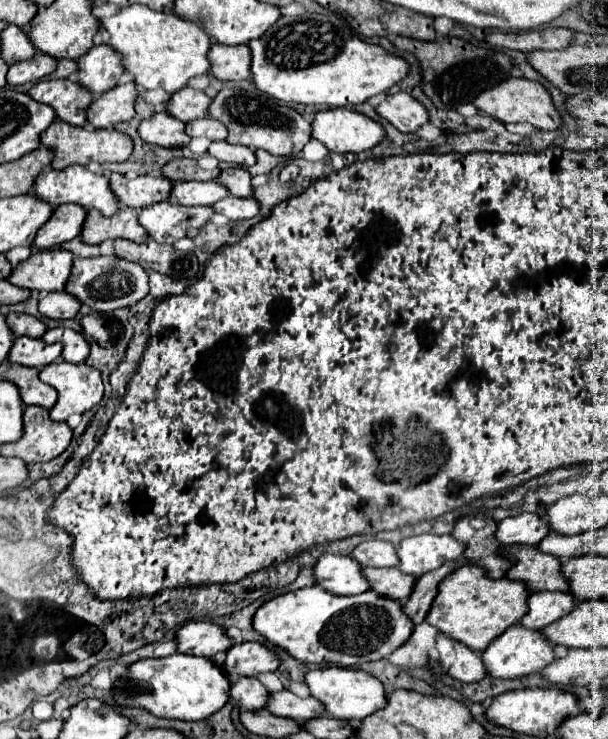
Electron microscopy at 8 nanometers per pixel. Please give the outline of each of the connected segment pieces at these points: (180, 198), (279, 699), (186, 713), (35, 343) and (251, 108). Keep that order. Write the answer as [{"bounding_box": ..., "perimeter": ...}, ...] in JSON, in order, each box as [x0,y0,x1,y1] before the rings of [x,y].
[{"bounding_box":[169,182,229,206],"perimeter":[[[175,182],[169,202],[179,206],[211,206],[229,196],[219,182]]]},{"bounding_box":[267,690,325,722],"perimeter":[[[281,690],[281,692],[273,692],[267,704],[267,710],[273,712],[275,716],[287,716],[293,718],[297,722],[307,722],[319,716],[325,716],[323,712],[323,704],[319,704],[319,700],[315,700],[313,696],[309,698],[299,698],[289,690]]]},{"bounding_box":[115,654,231,720],"perimeter":[[[173,654],[167,658],[147,658],[131,664],[123,684],[115,690],[117,708],[143,706],[151,714],[161,718],[179,720],[205,720],[229,702],[231,682],[227,672],[211,658],[199,658],[191,654]]]},{"bounding_box":[7,336,61,368],"perimeter":[[[19,336],[11,346],[11,354],[7,356],[7,360],[29,368],[43,368],[55,362],[61,356],[61,350],[61,344],[45,344],[43,340]]]},{"bounding_box":[209,88,311,156],"perimeter":[[[221,88],[209,104],[209,116],[227,126],[227,142],[247,148],[261,148],[273,156],[297,156],[311,140],[311,124],[293,108],[283,106],[265,94],[247,94],[233,88]]]}]

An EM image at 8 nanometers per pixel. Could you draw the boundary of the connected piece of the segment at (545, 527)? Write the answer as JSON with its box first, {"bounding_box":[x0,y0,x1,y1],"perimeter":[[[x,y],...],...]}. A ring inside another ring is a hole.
{"bounding_box":[497,514,551,546],"perimeter":[[[519,514],[505,518],[497,526],[497,540],[501,544],[533,544],[537,546],[545,536],[551,534],[547,518],[535,514]]]}

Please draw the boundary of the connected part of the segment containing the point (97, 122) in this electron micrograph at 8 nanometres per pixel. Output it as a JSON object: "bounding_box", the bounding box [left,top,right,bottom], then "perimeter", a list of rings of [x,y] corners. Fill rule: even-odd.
{"bounding_box":[87,82,137,128],"perimeter":[[[133,82],[115,86],[95,98],[87,110],[87,122],[93,128],[111,128],[119,122],[127,122],[135,116],[133,102],[137,98],[137,90]]]}

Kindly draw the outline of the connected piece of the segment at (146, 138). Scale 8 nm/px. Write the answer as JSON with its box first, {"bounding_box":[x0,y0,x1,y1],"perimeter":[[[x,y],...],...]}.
{"bounding_box":[137,112,191,148],"perimeter":[[[165,112],[153,114],[151,118],[143,120],[137,128],[139,136],[143,142],[151,146],[161,146],[161,148],[177,148],[177,146],[187,146],[191,138],[185,134],[185,124],[181,120],[175,120],[173,116],[167,116]]]}

